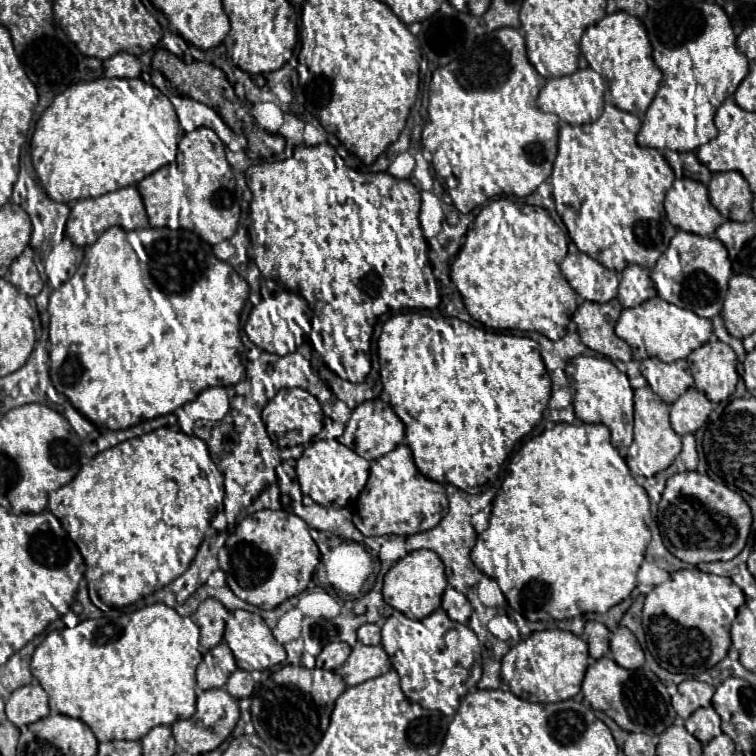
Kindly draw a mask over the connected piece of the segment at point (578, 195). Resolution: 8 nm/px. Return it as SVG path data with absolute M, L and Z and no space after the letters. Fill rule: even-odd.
M606 105L604 113L586 125L562 125L558 133L558 155L554 161L552 197L570 239L576 247L612 271L624 271L626 265L642 265L652 269L658 257L668 249L676 229L666 221L664 195L674 183L674 173L658 149L644 149L636 143L640 119L614 105Z

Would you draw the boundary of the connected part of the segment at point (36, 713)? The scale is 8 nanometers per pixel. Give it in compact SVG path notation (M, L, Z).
M36 681L12 691L10 699L6 701L6 717L16 727L30 725L46 715L48 715L48 695Z

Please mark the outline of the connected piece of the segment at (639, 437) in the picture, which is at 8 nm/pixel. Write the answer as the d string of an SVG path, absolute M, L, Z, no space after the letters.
M650 387L634 391L634 441L628 449L626 463L634 477L654 477L668 469L682 449L680 435L670 427L668 421L670 405L666 405Z

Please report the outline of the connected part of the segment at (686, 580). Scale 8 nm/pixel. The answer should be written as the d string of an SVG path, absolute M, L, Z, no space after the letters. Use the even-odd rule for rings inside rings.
M697 567L682 569L672 573L670 579L662 585L656 585L644 601L642 611L642 627L646 633L646 647L656 659L660 667L670 673L684 673L688 677L696 677L706 669L720 663L730 649L730 623L736 617L740 605L744 605L746 597L738 585L734 585L728 577L718 577L710 573L702 573Z

